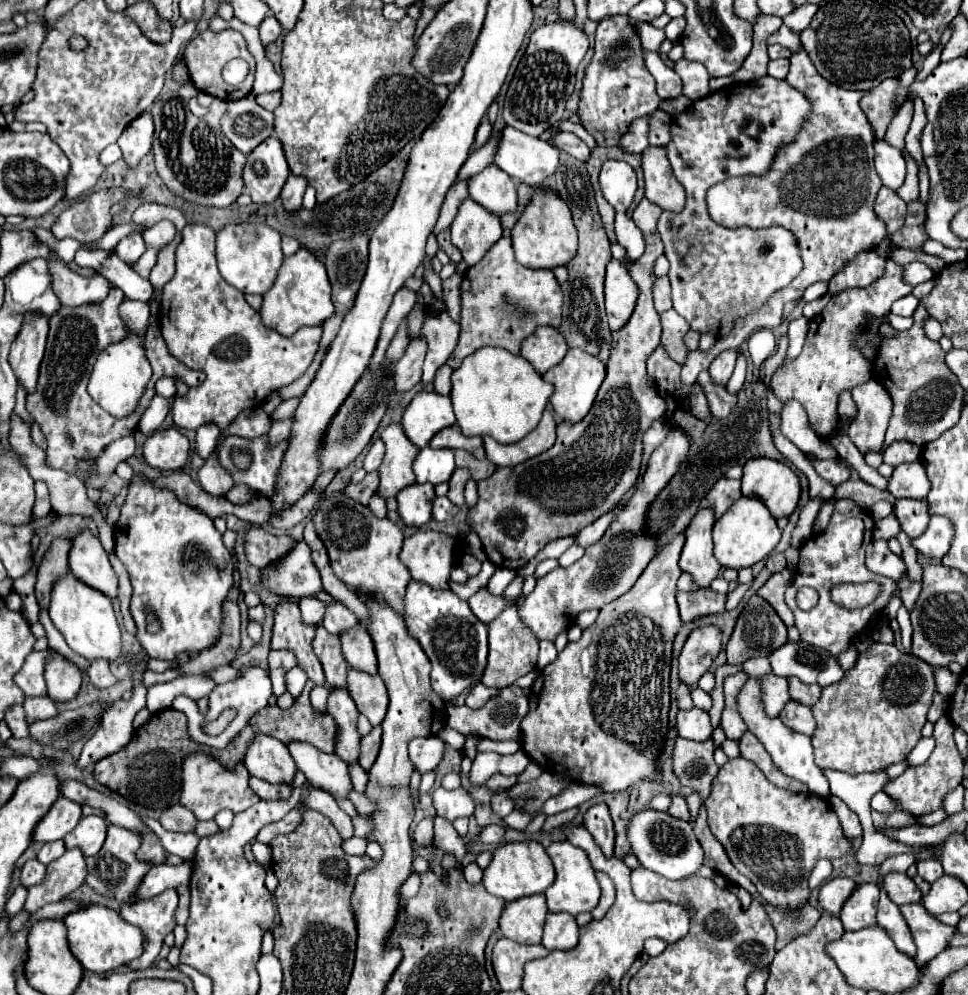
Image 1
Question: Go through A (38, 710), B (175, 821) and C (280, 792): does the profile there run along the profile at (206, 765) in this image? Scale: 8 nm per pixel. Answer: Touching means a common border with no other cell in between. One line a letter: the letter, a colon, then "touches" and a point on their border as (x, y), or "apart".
A: apart
B: touches (189, 810)
C: touches (251, 788)

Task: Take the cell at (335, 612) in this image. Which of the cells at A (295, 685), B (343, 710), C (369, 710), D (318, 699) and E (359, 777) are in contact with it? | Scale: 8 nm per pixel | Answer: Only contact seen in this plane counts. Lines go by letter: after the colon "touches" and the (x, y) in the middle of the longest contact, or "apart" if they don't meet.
A: apart
B: apart
C: apart
D: apart
E: apart

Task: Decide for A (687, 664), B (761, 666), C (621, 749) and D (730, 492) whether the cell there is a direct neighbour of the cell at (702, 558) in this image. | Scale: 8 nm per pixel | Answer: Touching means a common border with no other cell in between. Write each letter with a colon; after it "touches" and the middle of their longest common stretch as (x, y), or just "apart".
A: apart
B: apart
C: touches (681, 551)
D: touches (710, 509)

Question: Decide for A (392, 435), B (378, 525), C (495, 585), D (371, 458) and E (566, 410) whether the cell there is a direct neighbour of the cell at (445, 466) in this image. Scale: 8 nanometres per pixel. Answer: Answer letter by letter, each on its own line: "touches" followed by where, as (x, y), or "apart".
A: touches (413, 464)
B: apart
C: apart
D: apart
E: apart

